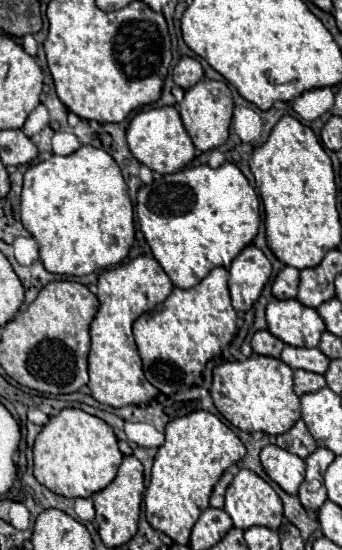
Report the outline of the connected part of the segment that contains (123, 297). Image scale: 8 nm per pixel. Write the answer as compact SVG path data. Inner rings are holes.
M137 256L127 264L119 264L101 272L97 281L97 298L101 302L95 320L91 322L91 352L88 356L91 396L107 406L123 408L129 404L151 402L159 390L151 386L143 374L141 358L133 340L133 322L161 304L173 290L173 282L163 272L161 264L149 256Z

